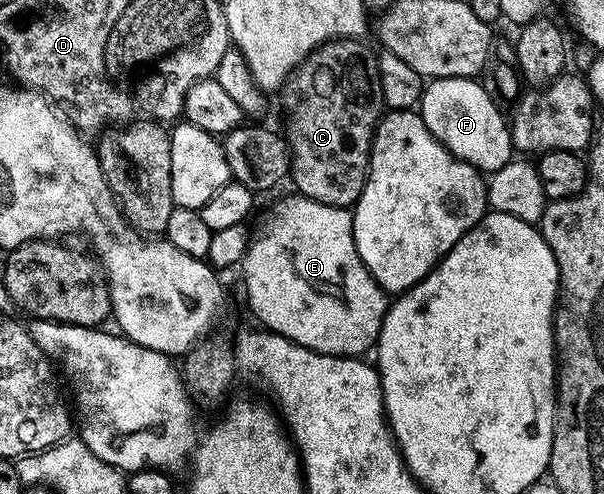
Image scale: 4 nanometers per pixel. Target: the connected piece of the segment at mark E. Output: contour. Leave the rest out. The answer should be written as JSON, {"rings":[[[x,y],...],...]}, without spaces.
{"rings":[[[292,194],[286,200],[281,200],[273,208],[273,213],[265,220],[265,225],[250,239],[243,261],[243,285],[245,284],[245,296],[249,299],[249,308],[253,316],[258,320],[262,329],[270,332],[278,332],[288,340],[294,340],[299,346],[310,348],[323,354],[332,356],[355,356],[358,358],[366,355],[365,351],[376,345],[383,318],[387,314],[391,303],[390,297],[375,282],[375,278],[367,270],[363,258],[359,258],[359,250],[355,246],[355,234],[353,233],[353,213],[349,208],[336,208],[330,204],[324,204],[318,200],[308,200],[306,196]]]}

